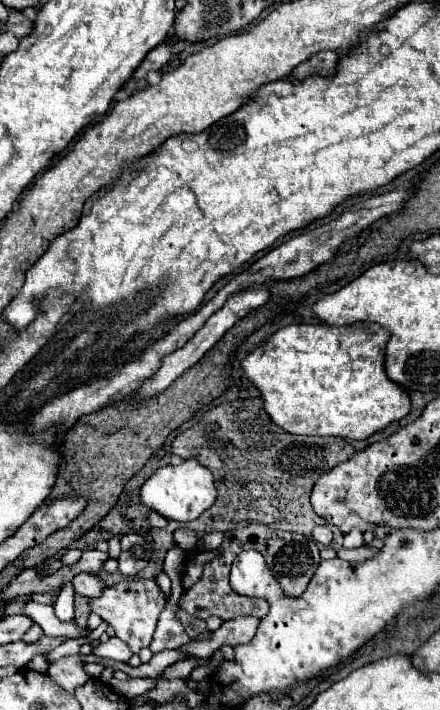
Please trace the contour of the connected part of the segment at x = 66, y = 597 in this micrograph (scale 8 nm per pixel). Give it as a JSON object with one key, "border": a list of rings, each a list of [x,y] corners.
{"border":[[[70,582],[60,590],[60,594],[54,602],[54,612],[56,612],[58,620],[64,620],[64,622],[74,620],[74,588]]]}

